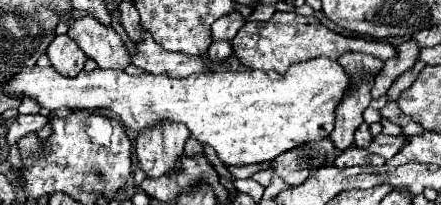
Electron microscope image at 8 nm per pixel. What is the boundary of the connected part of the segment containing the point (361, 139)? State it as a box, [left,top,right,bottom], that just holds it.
[355,123,371,147]

